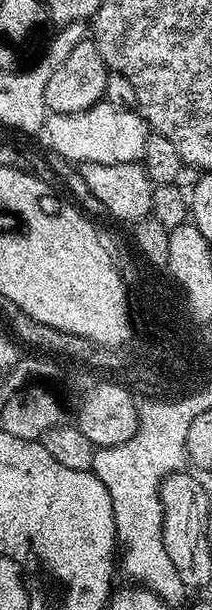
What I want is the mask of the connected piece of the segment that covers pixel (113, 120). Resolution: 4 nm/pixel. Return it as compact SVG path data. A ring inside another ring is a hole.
M101 102L78 114L52 114L46 121L46 133L52 148L64 160L81 164L135 164L144 155L150 129L139 111Z

